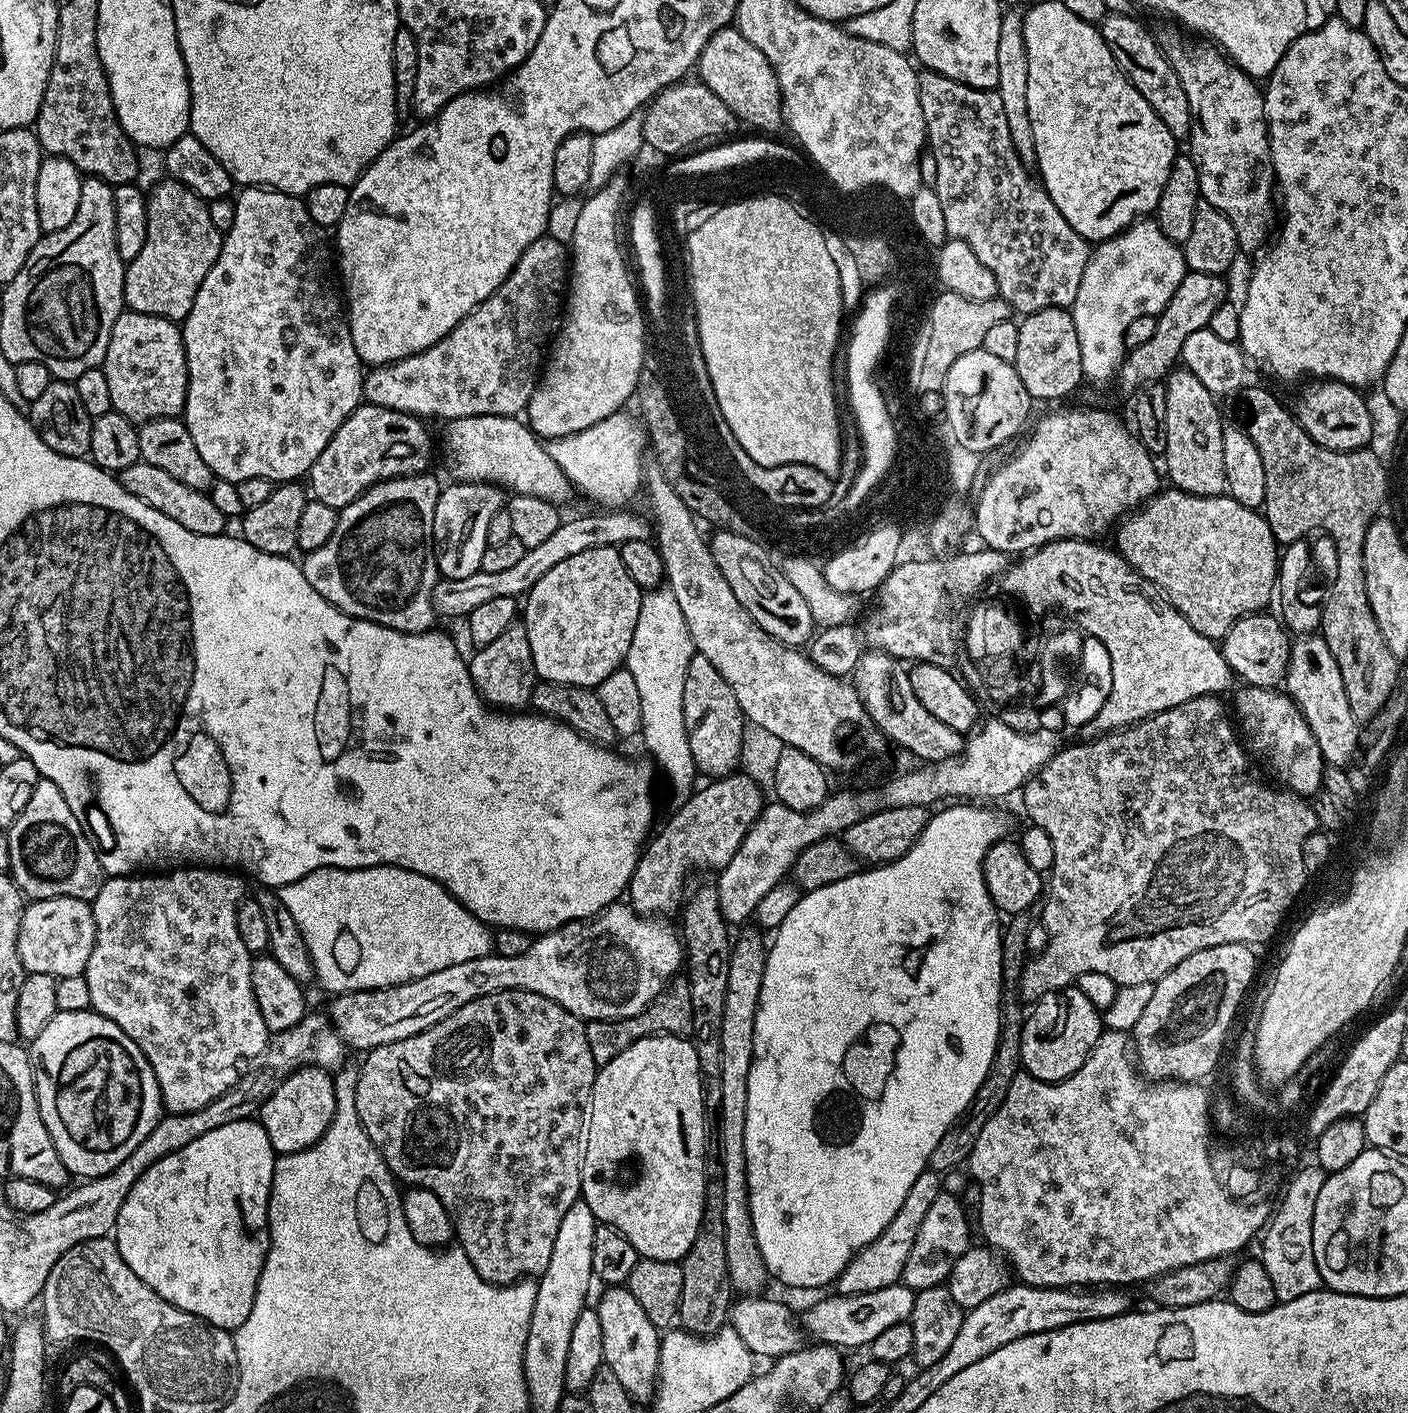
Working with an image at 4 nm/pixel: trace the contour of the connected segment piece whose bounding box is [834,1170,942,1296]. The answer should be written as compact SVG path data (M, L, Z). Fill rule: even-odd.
M926 1170L922 1174L918 1174L918 1178L914 1178L914 1186L910 1186L910 1190L906 1190L906 1198L902 1198L902 1206L898 1210L898 1214L894 1214L894 1218L890 1218L886 1230L882 1230L878 1239L872 1240L867 1246L860 1249L836 1277L834 1288L839 1295L866 1294L874 1290L882 1290L891 1284L901 1283L903 1268L910 1256L910 1250L913 1249L918 1226L921 1225L922 1218L929 1213L930 1206L942 1191L940 1180L942 1180L941 1173L931 1170Z

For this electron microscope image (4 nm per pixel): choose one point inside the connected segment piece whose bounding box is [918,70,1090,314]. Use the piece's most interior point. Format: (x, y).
(990, 201)

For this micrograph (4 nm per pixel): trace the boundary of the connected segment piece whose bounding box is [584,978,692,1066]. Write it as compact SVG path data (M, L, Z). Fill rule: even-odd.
M670 979L661 992L640 1013L632 1017L623 1017L620 1020L589 1020L585 1023L584 1029L586 1042L590 1042L590 1054L597 1066L610 1062L610 1058L622 1054L626 1046L647 1036L687 1037L692 1030L690 986L687 979Z

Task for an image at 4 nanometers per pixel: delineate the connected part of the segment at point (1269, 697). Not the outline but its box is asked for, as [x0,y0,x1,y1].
[1234,686,1326,794]

